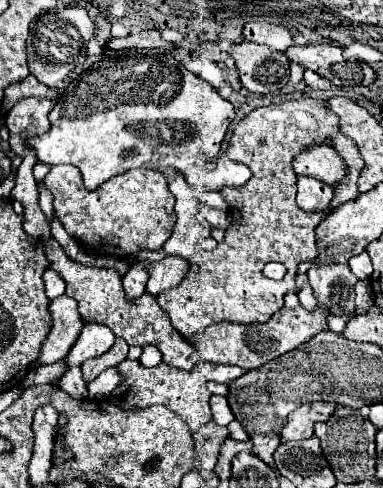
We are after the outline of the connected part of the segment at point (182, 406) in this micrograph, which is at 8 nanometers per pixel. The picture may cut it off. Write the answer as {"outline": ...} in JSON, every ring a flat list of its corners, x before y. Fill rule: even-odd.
{"outline":[[122,361,118,365,118,371,124,375,124,383,116,387,116,391,108,397,110,403,122,407,124,411,128,409,146,409,148,405,166,405,168,409,180,413,180,417,188,423,190,433,196,433,204,423,212,419,210,413,210,391,206,383,188,371,178,371,166,363,160,363,158,367,146,369,138,361]]}

